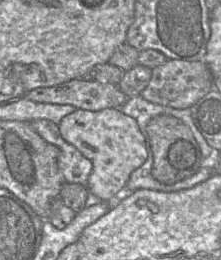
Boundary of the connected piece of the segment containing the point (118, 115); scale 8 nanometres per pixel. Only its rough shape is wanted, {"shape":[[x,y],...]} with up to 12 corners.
{"shape":[[76,109],[62,138],[92,163],[91,200],[115,202],[147,159],[137,121]]}

